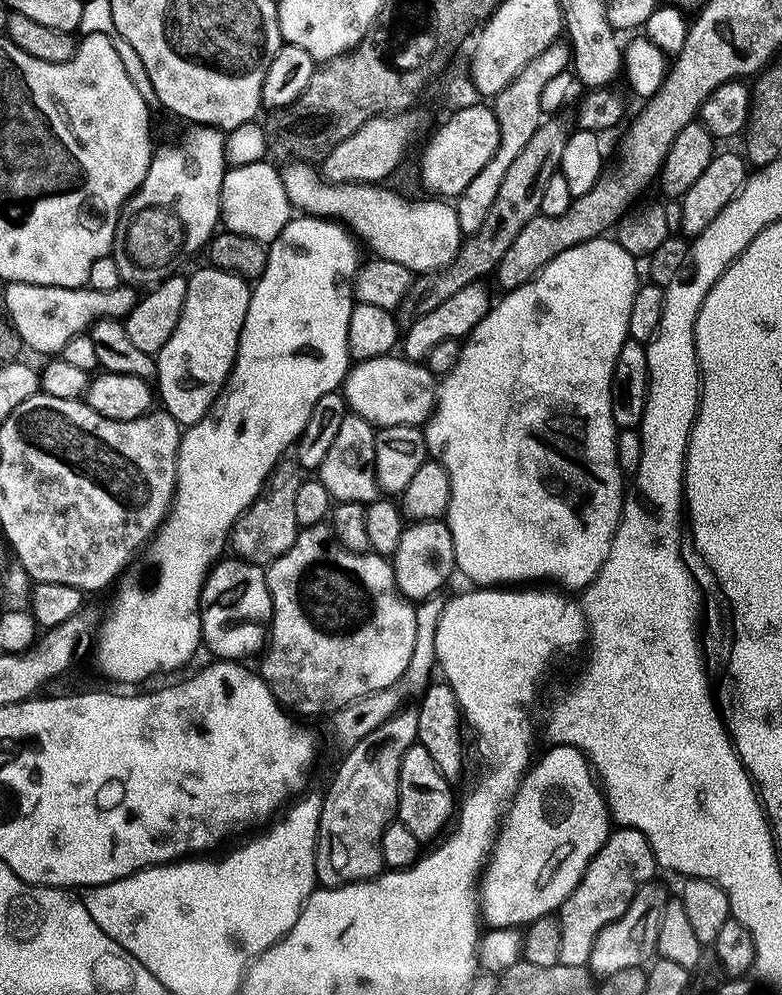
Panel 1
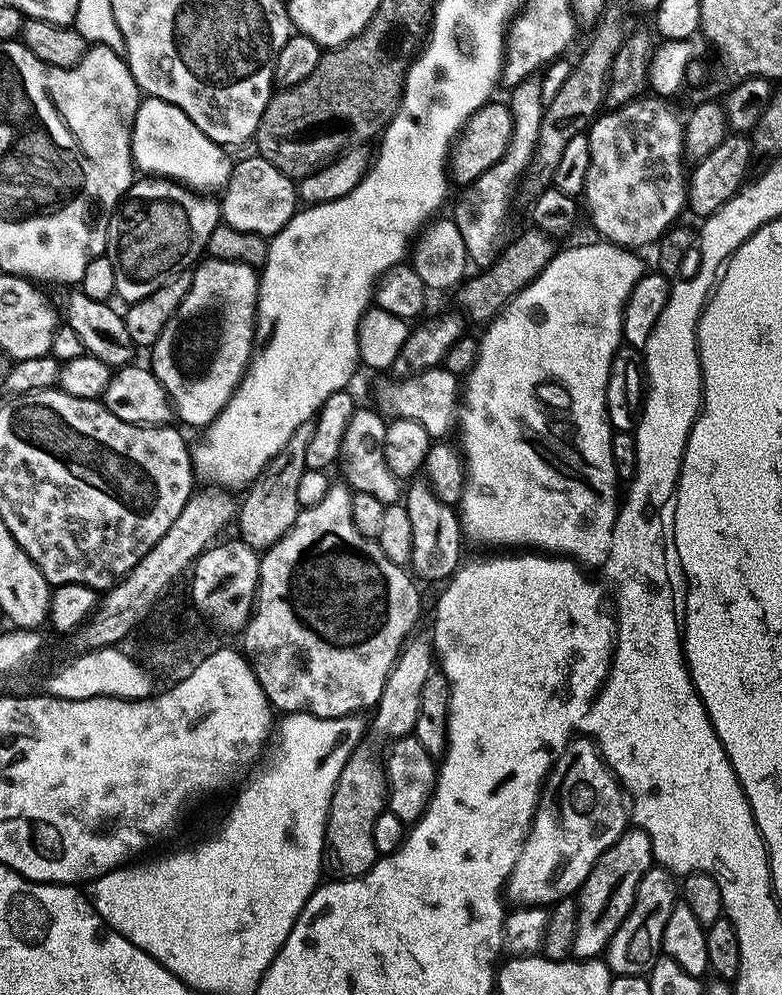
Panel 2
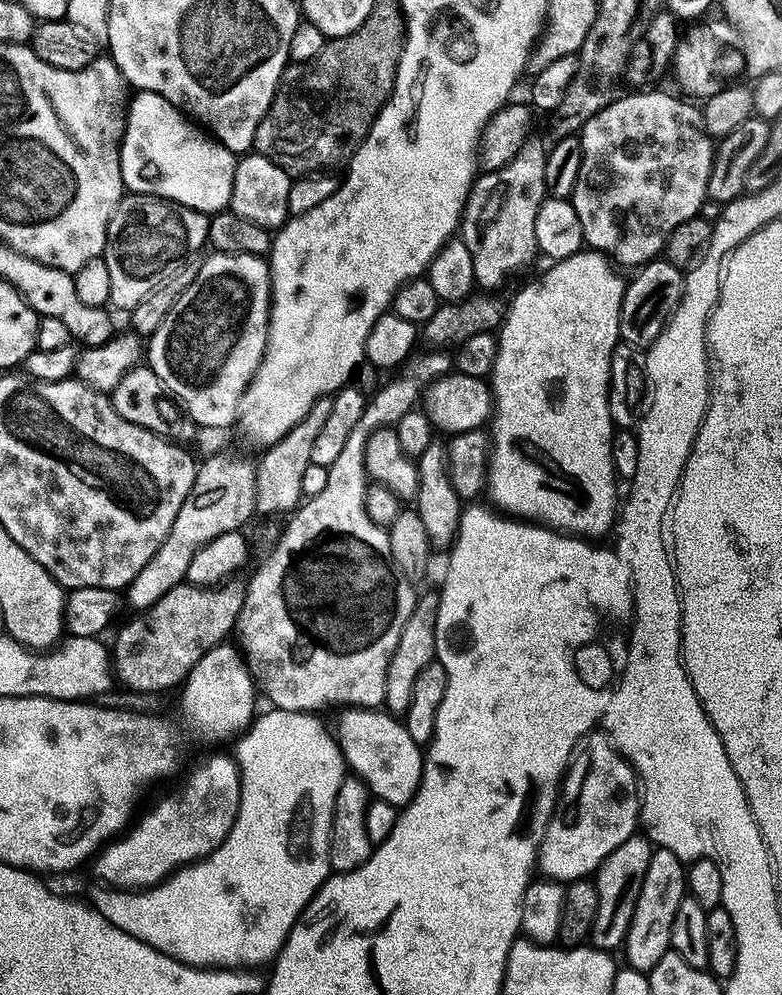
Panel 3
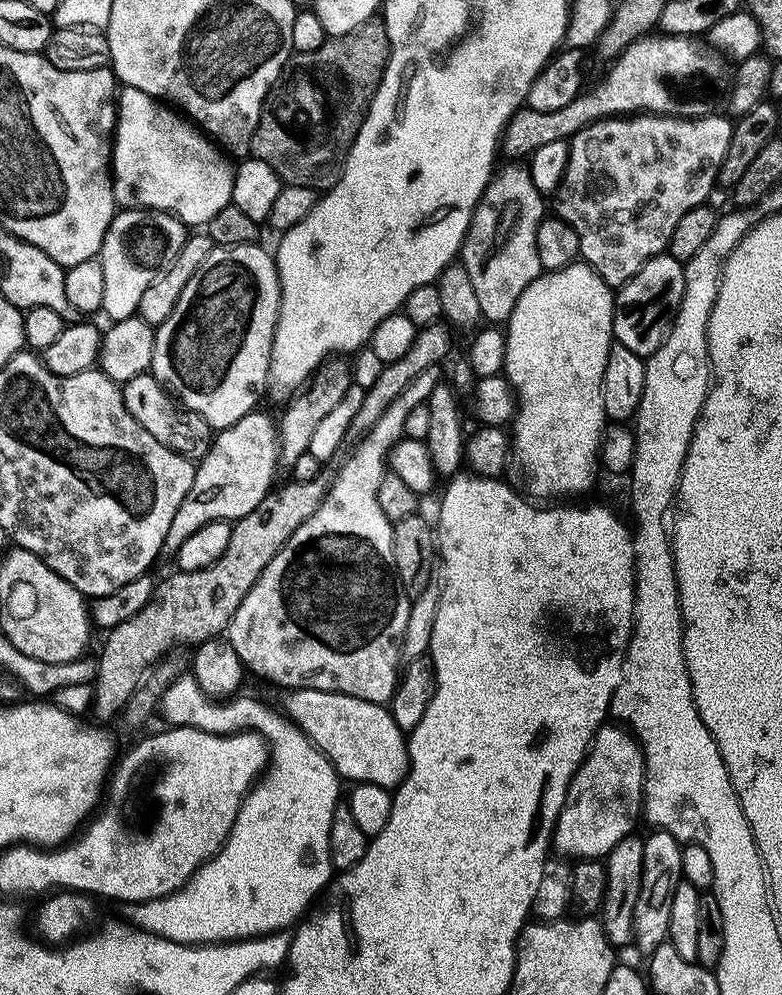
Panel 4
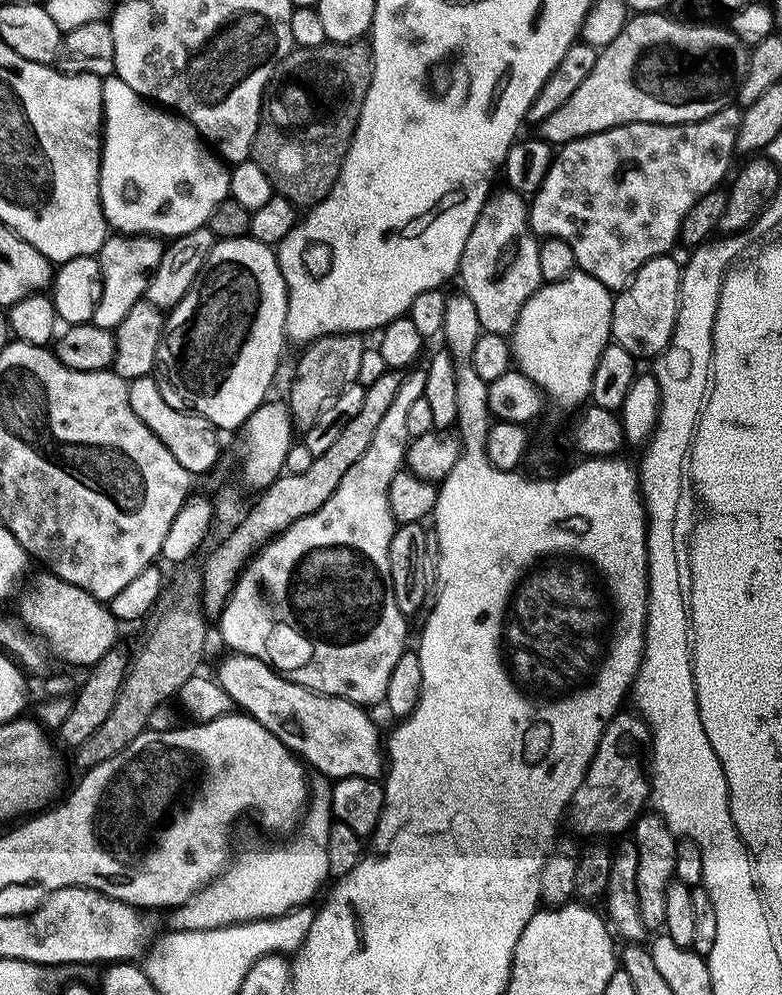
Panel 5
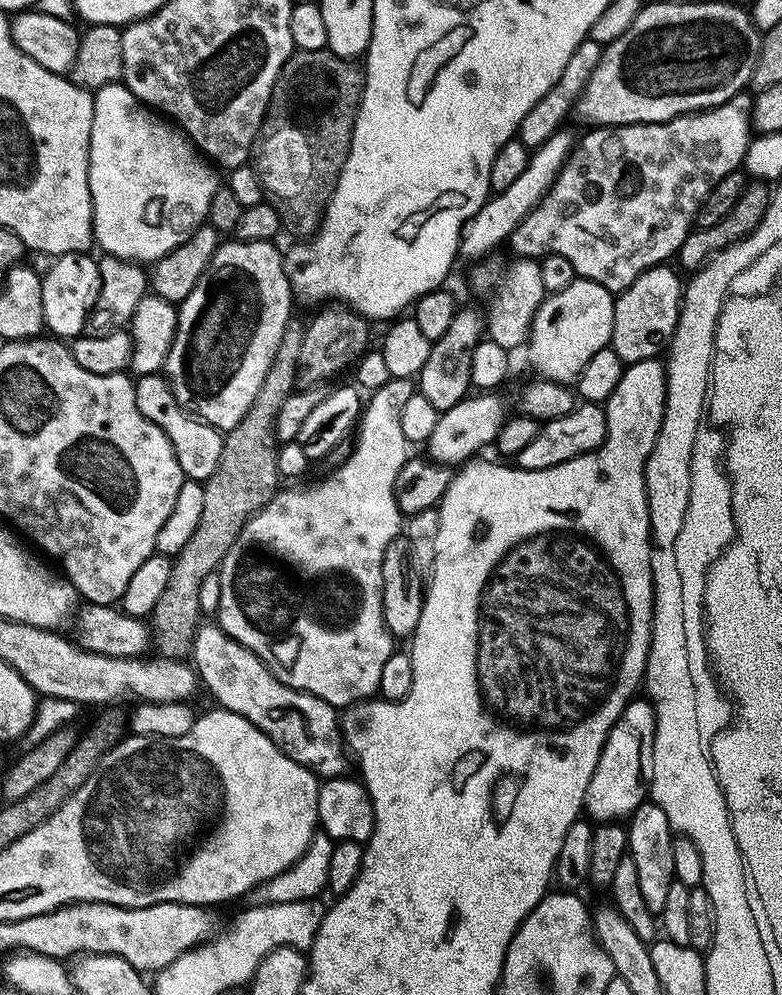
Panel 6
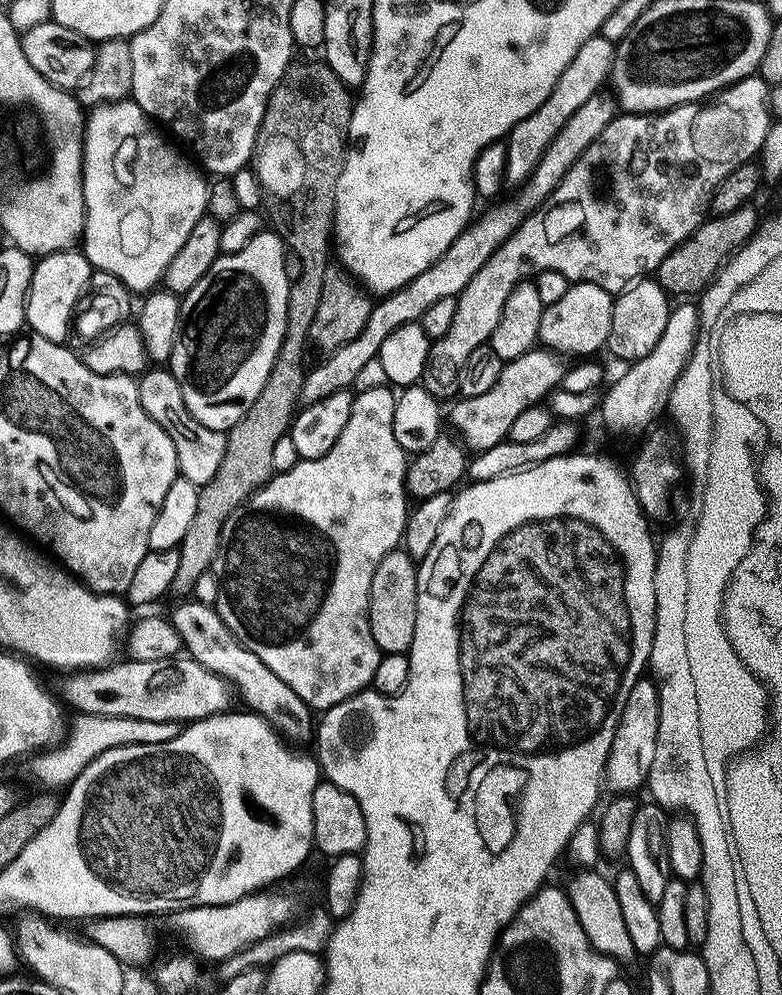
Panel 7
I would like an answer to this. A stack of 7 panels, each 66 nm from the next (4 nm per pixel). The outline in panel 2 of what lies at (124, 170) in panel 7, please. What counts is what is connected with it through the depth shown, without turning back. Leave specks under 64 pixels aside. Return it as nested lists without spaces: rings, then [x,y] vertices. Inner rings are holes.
[[[151,98],[141,103],[132,127],[132,158],[136,161],[137,173],[148,178],[174,180],[201,194],[216,194],[227,188],[232,176],[234,160],[227,154],[221,145],[206,138],[178,106]]]

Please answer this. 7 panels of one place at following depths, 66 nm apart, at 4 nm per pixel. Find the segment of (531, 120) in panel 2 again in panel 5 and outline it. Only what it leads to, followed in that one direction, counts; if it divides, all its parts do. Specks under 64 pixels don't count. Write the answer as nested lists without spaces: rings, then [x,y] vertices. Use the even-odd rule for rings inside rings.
[[[504,190],[501,196],[493,195],[484,205],[470,242],[466,242],[458,280],[464,283],[462,292],[474,302],[485,333],[511,337],[526,302],[544,287],[542,265],[538,262],[540,245],[541,241],[532,235],[529,201],[521,193]]]

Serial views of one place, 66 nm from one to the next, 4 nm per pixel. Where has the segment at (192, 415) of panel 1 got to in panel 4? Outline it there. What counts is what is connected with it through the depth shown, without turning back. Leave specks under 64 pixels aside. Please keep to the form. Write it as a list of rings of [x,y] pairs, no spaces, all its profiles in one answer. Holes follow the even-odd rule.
[[[251,244],[250,246],[234,246],[233,248],[213,247],[212,252],[206,258],[206,262],[194,274],[190,286],[186,286],[186,291],[182,293],[182,302],[174,306],[174,314],[166,318],[166,322],[161,328],[156,329],[156,345],[154,346],[154,362],[152,363],[151,375],[155,376],[169,393],[187,411],[197,412],[199,416],[213,429],[223,430],[232,428],[242,418],[246,418],[251,412],[257,411],[260,400],[260,391],[264,388],[264,383],[269,383],[272,374],[272,351],[274,350],[274,338],[276,337],[276,327],[280,317],[280,271],[276,268],[276,262],[273,253],[267,252],[264,246],[260,244]]]

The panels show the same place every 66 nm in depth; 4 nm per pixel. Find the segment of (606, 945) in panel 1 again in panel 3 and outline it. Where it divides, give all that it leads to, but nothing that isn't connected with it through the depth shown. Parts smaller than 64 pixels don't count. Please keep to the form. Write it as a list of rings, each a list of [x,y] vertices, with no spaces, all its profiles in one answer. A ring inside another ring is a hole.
[[[669,848],[653,851],[650,870],[646,870],[646,878],[642,882],[642,890],[636,903],[636,913],[622,949],[622,956],[628,959],[625,960],[627,967],[650,973],[654,966],[658,966],[658,962],[662,962],[665,954],[672,951],[674,918],[678,914],[678,906],[682,906],[688,895],[685,861],[679,860]]]

